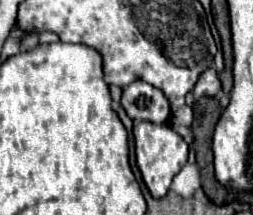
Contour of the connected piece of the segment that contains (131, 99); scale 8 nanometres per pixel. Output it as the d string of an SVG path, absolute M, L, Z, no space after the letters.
M134 81L122 91L122 107L132 121L166 123L170 117L168 99L160 89L146 81Z

